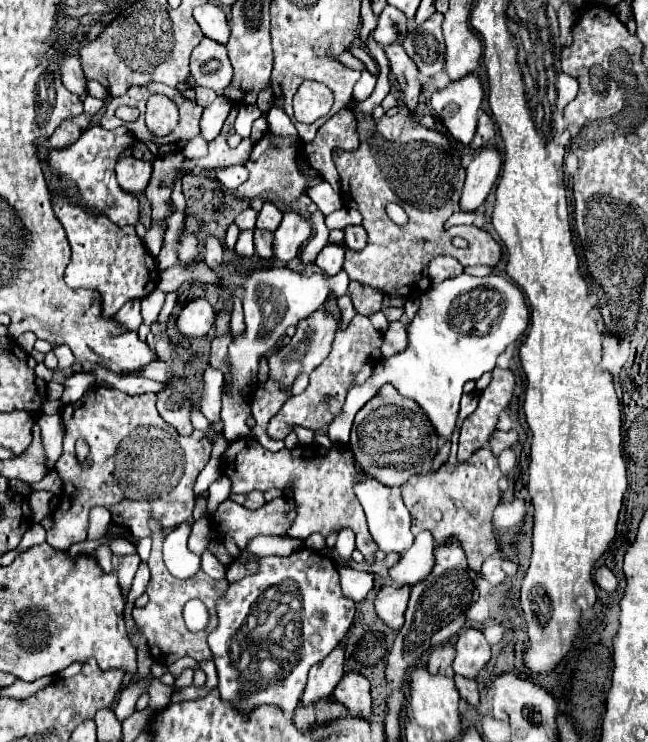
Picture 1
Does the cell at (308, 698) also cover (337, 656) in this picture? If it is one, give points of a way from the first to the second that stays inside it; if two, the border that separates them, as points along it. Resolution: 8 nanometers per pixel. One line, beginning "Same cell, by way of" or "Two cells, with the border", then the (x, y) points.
Same cell, by way of (321, 678)

